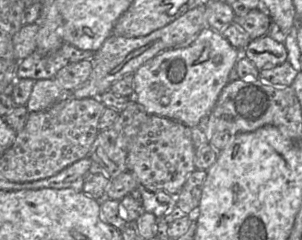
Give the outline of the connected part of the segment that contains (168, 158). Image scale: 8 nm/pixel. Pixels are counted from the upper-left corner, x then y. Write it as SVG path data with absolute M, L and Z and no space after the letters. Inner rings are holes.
M148 115L129 144L127 168L140 187L153 193L165 191L177 195L188 176L196 169L194 159L195 147L190 127L167 117Z

